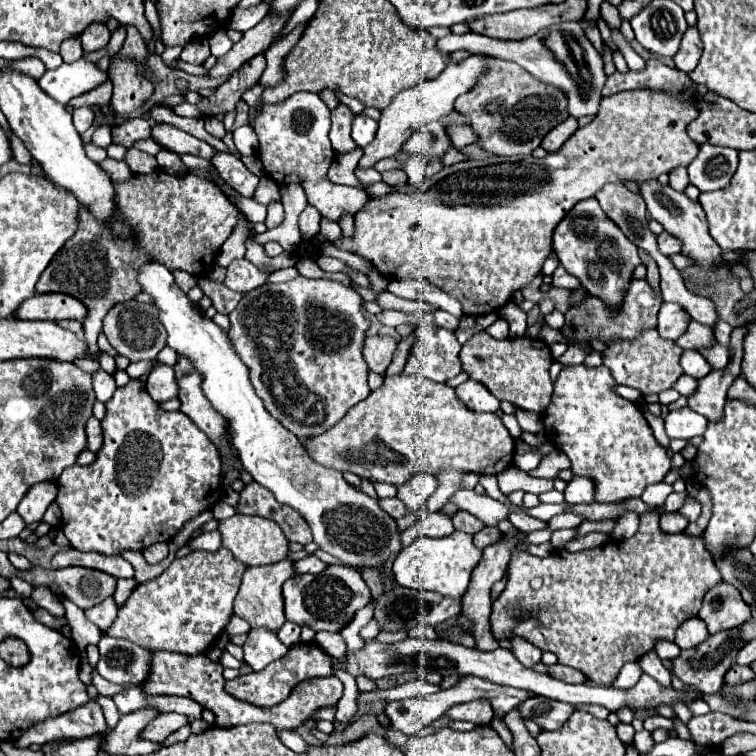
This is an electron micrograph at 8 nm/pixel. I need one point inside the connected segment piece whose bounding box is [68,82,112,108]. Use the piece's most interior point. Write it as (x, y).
(102, 95)

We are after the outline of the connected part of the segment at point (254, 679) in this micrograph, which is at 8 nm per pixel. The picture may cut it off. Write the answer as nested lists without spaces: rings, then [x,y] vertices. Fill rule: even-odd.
[[[298,644],[298,646],[292,646],[290,652],[280,658],[278,662],[272,662],[270,666],[266,666],[264,670],[260,672],[250,672],[250,674],[244,674],[244,676],[238,676],[234,680],[228,680],[224,684],[224,690],[228,694],[232,694],[234,698],[238,700],[244,700],[244,702],[250,702],[250,704],[256,704],[256,706],[262,706],[262,708],[268,708],[268,706],[276,706],[278,702],[286,700],[290,696],[290,690],[302,682],[302,680],[308,680],[308,678],[314,678],[314,676],[330,676],[334,670],[330,666],[330,658],[328,654],[324,654],[318,646],[314,644]]]

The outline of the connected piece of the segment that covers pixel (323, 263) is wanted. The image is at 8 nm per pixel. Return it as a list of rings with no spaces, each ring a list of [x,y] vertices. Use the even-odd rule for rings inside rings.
[[[322,256],[322,260],[318,260],[318,266],[320,266],[324,272],[342,272],[342,274],[344,274],[344,262],[342,262],[342,260],[336,260],[336,258]]]

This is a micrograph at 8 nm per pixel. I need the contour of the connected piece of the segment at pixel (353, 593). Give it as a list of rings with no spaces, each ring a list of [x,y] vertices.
[[[328,566],[326,572],[316,576],[298,574],[284,582],[282,594],[286,620],[298,626],[308,626],[314,632],[340,632],[354,618],[354,614],[372,600],[370,588],[362,580],[360,572],[346,566]]]

